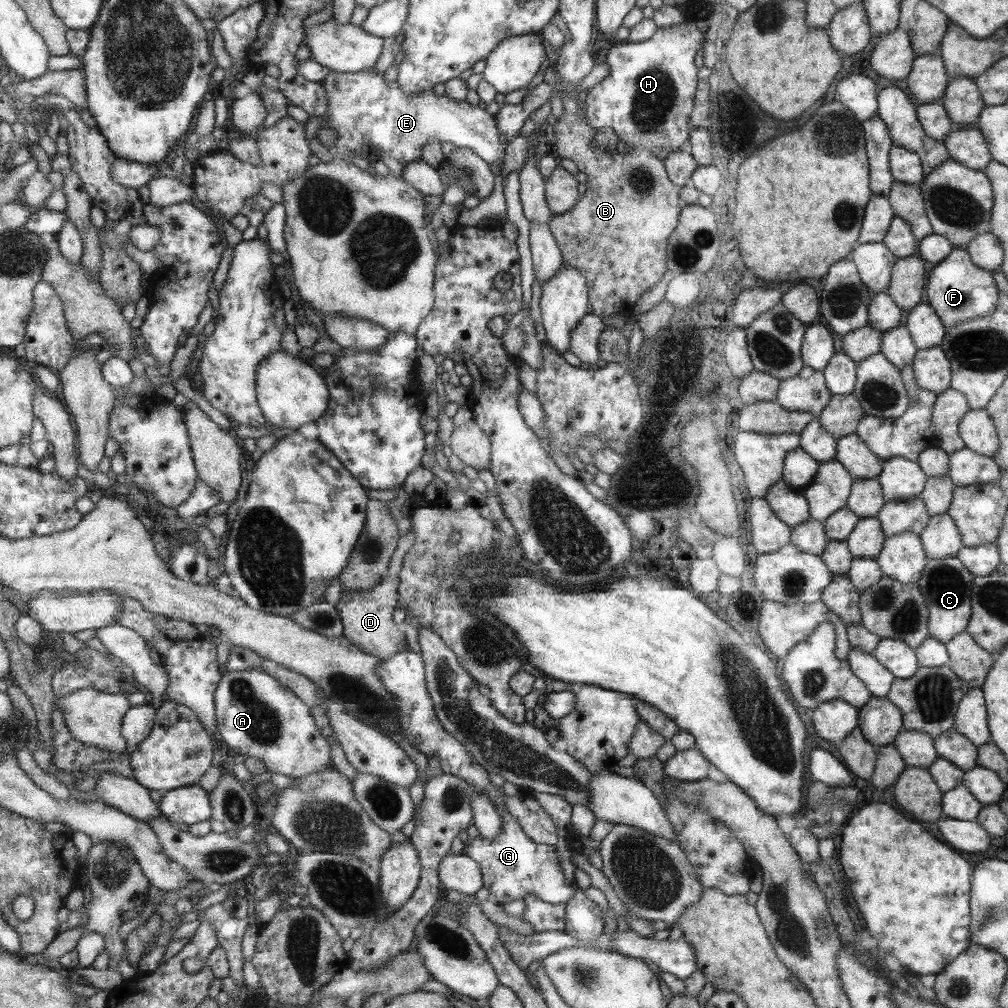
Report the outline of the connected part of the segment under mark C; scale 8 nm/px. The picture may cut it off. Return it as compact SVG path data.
M958 557L944 560L928 560L925 571L917 585L929 607L930 637L946 644L957 634L968 629L972 617L973 572L964 566Z

